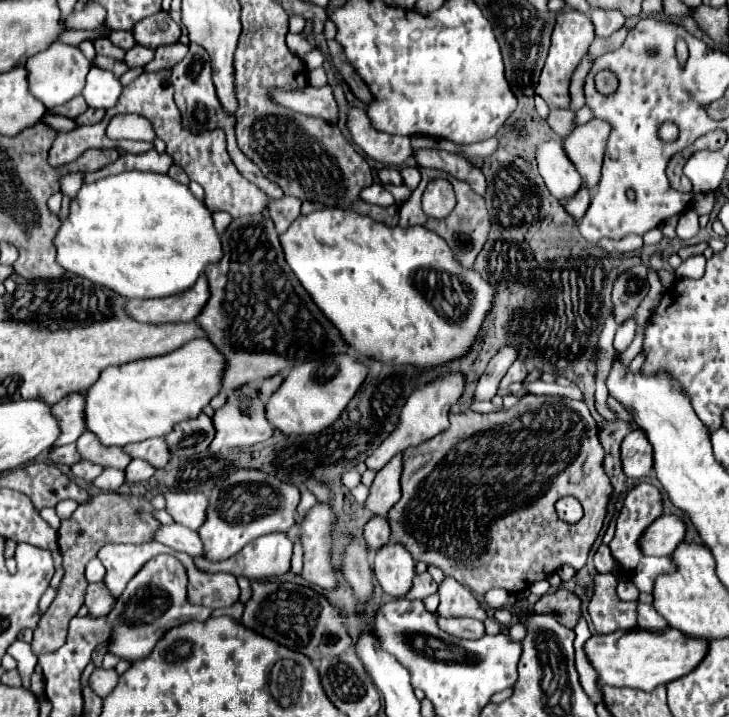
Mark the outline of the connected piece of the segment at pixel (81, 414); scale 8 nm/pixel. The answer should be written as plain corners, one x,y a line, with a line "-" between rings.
73,392
73,394
65,396
63,400
59,400
53,406
53,412
59,418
59,424
63,426
63,436
59,436
59,442
55,442
55,446
73,444
87,430
87,426
85,426
85,394
83,392

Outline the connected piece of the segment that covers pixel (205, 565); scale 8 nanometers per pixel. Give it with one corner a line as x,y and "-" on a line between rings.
269,534
247,544
235,558
227,562
207,562
205,558
193,558
201,572
229,572
233,576
245,576
249,580
265,580
269,576
281,576
291,568
293,544
285,534

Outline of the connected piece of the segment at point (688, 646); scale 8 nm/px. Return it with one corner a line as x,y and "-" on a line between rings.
665,628
659,632
651,630
617,630
611,634
595,634
587,640
585,652
597,670
599,688
609,686
627,686
651,692
661,684
669,684
699,666
707,656
709,640
691,638
675,628

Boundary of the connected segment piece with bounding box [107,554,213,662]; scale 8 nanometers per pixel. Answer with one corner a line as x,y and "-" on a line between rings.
159,554
129,580
125,592
115,600
113,610
107,616
115,628
115,638
109,642
109,652
123,660
135,662
151,654
159,638
173,626
189,620
205,622
211,614
211,608
191,606
187,602
187,574
183,564
175,556

